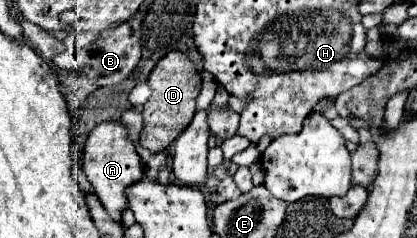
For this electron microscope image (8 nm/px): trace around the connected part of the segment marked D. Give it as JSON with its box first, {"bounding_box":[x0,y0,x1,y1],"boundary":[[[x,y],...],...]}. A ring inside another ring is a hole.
{"bounding_box":[140,51,200,153],"boundary":[[[170,51],[164,55],[156,67],[152,69],[148,83],[152,87],[152,97],[144,103],[142,117],[144,117],[144,129],[140,133],[140,145],[150,149],[152,153],[158,153],[166,149],[184,129],[190,125],[194,113],[196,113],[196,97],[200,93],[200,75],[196,71],[196,65],[188,59],[182,51]]]}

